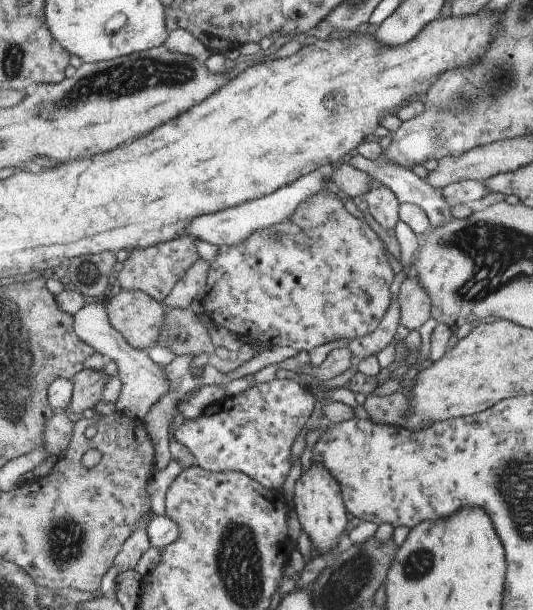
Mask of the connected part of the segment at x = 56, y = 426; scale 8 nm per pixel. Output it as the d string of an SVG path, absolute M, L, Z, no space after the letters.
M55 411L46 423L43 432L43 446L54 458L59 458L71 447L75 424L68 418L68 412Z

